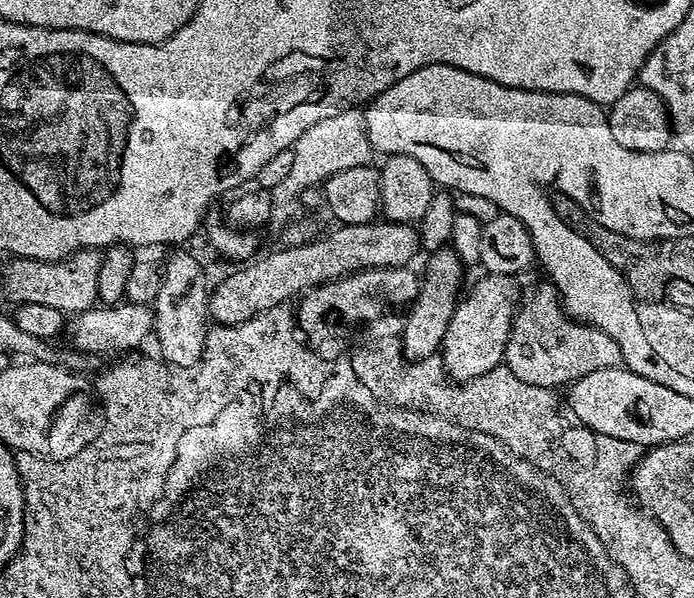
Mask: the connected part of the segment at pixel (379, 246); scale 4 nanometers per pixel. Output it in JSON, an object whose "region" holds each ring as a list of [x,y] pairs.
{"region":[[[378,220],[370,223],[340,224],[336,228],[323,239],[317,237],[307,243],[282,246],[280,250],[270,252],[266,256],[261,255],[246,265],[237,267],[240,269],[228,275],[217,288],[215,285],[211,291],[209,297],[211,319],[223,327],[232,327],[252,320],[255,316],[273,311],[272,308],[284,303],[292,296],[294,298],[301,295],[309,288],[315,288],[332,280],[340,280],[350,273],[360,272],[362,269],[407,267],[413,263],[414,256],[419,254],[421,249],[419,231],[410,224]]]}

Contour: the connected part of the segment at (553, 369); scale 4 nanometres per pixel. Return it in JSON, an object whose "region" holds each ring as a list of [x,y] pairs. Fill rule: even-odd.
{"region":[[[544,282],[541,288],[535,287],[521,299],[504,351],[504,364],[518,382],[560,390],[563,384],[571,386],[586,378],[586,374],[594,374],[594,370],[610,370],[623,363],[618,342],[593,324],[573,320],[564,311],[562,297],[552,283]]]}

